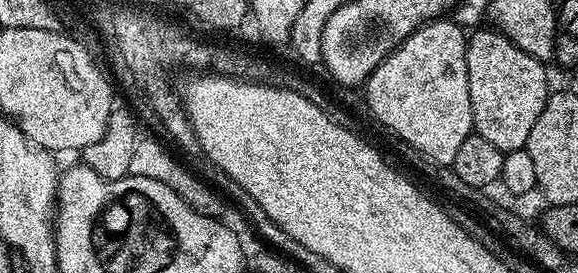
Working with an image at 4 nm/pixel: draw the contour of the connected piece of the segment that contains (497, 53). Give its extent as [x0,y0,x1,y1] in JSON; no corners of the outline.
[466,29,548,151]

